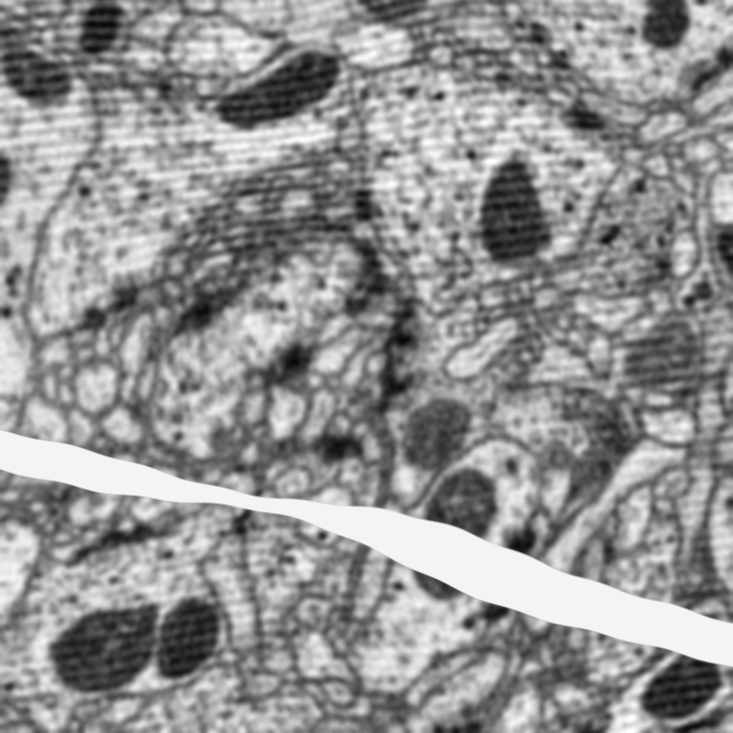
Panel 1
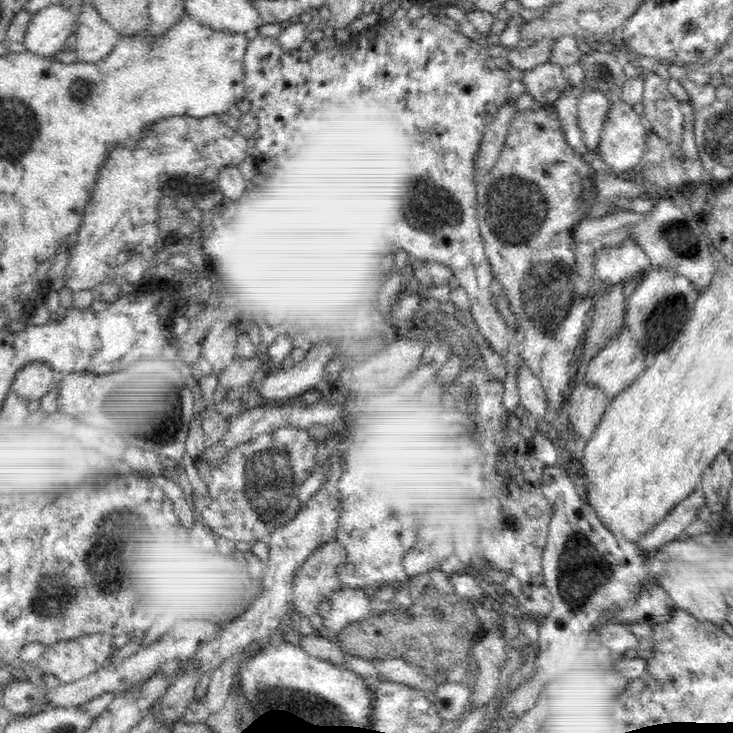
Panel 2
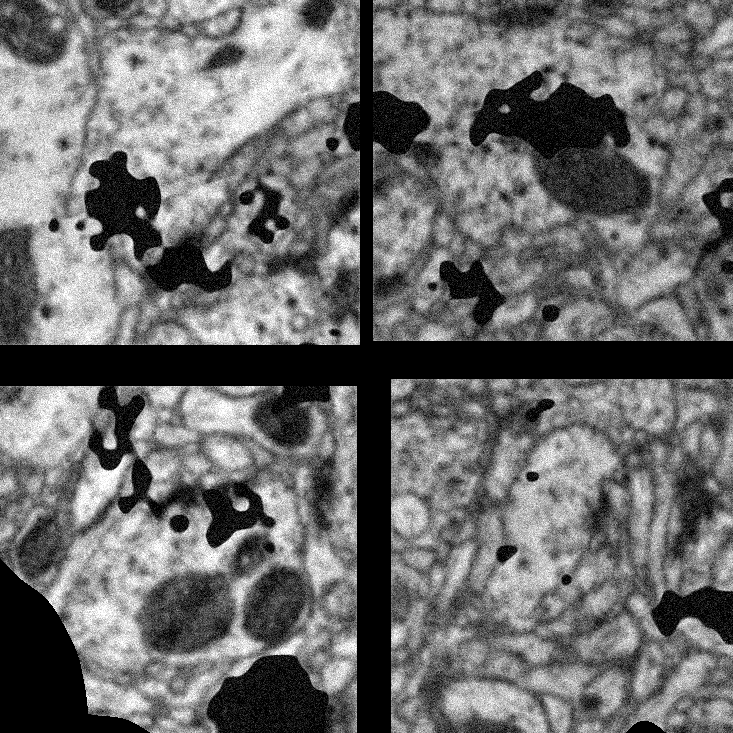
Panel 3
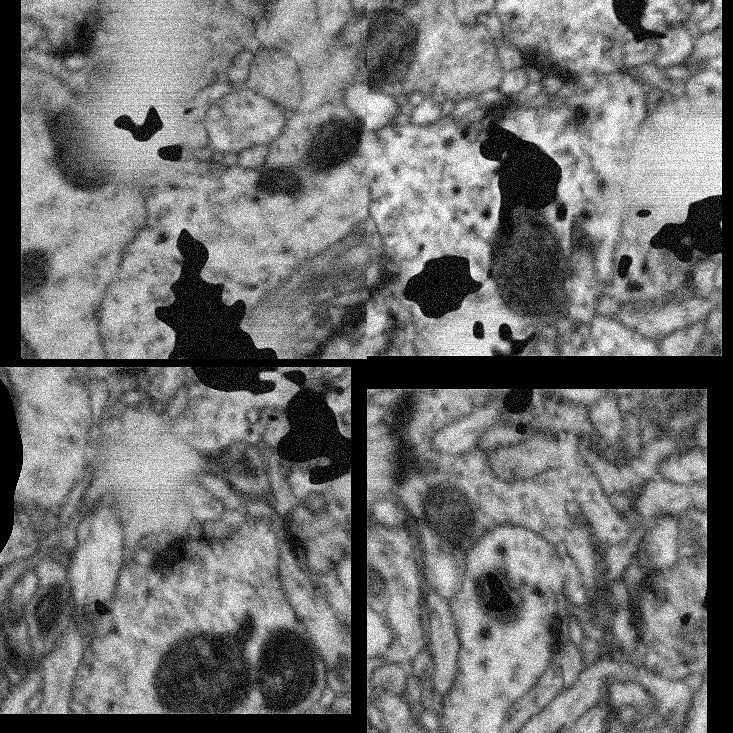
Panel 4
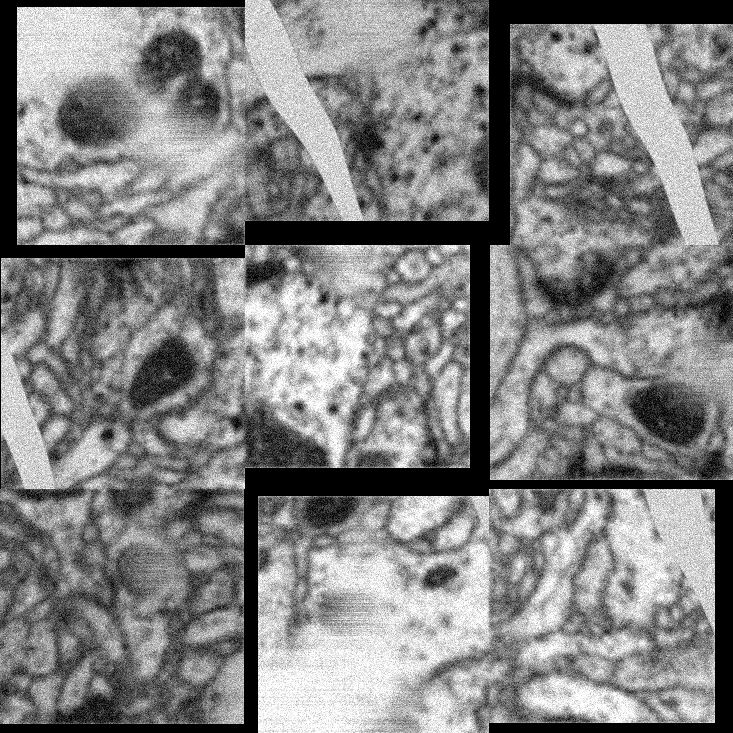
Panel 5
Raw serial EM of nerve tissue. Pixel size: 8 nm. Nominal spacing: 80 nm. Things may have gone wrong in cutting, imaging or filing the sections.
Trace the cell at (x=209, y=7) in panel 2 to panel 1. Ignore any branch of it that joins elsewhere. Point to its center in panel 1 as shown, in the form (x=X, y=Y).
(x=371, y=44)

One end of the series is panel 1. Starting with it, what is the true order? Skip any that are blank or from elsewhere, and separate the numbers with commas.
1, 4, 3, 5, 2

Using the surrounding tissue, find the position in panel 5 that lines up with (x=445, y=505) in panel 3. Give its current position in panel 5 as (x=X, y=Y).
(x=544, y=497)

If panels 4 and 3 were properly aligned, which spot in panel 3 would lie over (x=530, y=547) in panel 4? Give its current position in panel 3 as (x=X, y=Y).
(x=598, y=442)

